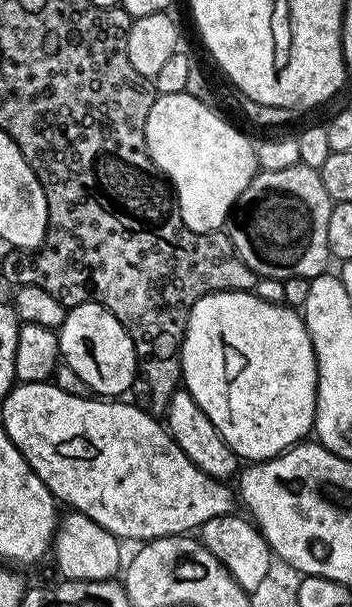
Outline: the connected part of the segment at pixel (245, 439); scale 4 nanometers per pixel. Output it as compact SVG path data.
M226 290L201 296L192 304L187 317L187 330L183 333L181 365L183 368L182 385L193 396L193 400L197 400L201 412L205 412L205 416L209 416L209 420L213 420L213 428L217 428L217 432L221 432L221 436L227 441L229 448L233 448L233 452L239 455L240 459L251 464L265 462L269 458L276 458L279 454L284 454L290 446L296 446L298 442L304 441L312 433L315 425L315 393L319 373L315 363L315 349L311 343L307 325L303 322L303 315L298 309L283 302L266 302L258 294L246 290Z

